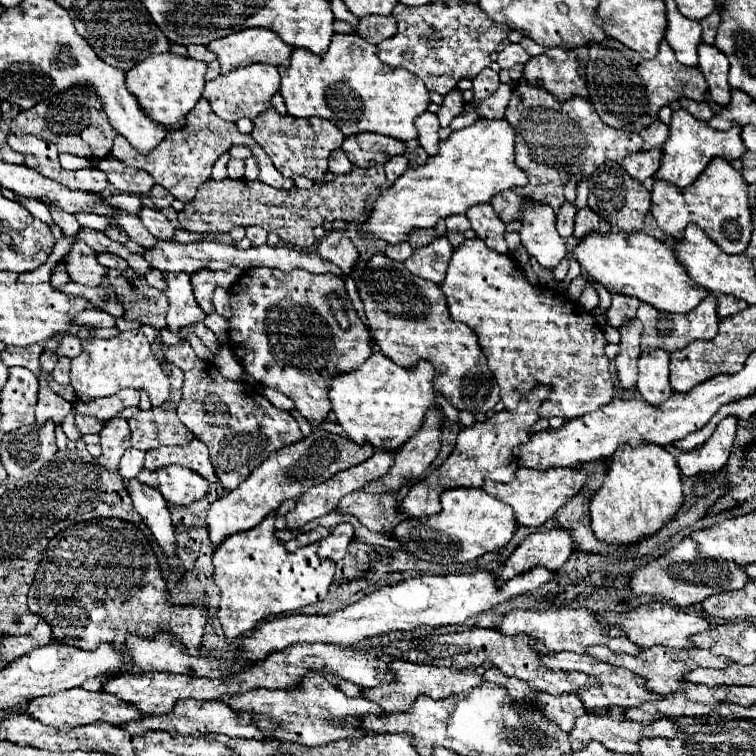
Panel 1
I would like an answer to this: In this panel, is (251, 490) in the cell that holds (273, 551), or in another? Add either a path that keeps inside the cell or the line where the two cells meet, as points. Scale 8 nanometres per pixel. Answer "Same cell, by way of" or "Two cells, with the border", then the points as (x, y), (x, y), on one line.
Two cells, with the border (213, 552), (230, 535), (252, 530), (258, 526), (258, 523), (262, 522), (262, 519), (273, 514)

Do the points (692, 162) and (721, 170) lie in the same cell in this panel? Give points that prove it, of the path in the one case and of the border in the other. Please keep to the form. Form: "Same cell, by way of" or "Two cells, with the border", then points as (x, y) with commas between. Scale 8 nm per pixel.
Two cells, with the border (655, 180), (661, 179), (662, 181), (672, 183), (676, 187), (686, 188), (694, 183), (712, 159), (720, 158), (731, 162)

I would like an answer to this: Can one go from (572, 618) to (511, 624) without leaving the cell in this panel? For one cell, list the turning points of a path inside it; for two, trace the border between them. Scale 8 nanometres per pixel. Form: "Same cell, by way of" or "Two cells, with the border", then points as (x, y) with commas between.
Same cell, by way of (542, 621)

